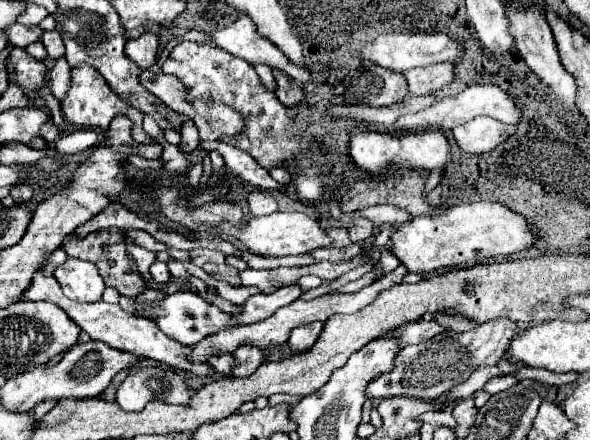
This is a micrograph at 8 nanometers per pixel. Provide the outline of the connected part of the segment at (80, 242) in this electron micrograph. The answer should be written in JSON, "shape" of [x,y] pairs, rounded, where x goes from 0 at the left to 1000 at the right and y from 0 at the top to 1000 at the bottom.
{"shape":[[[185,518],[185,523],[168,523],[168,527],[154,527],[144,541],[127,541],[124,532],[117,541],[110,541],[107,550],[107,568],[114,573],[114,582],[124,586],[137,586],[137,591],[151,591],[164,605],[171,632],[178,636],[181,650],[198,655],[208,673],[229,677],[236,664],[246,659],[246,641],[232,618],[229,595],[215,582],[212,573],[212,555],[205,541],[205,523],[202,518]]]}

